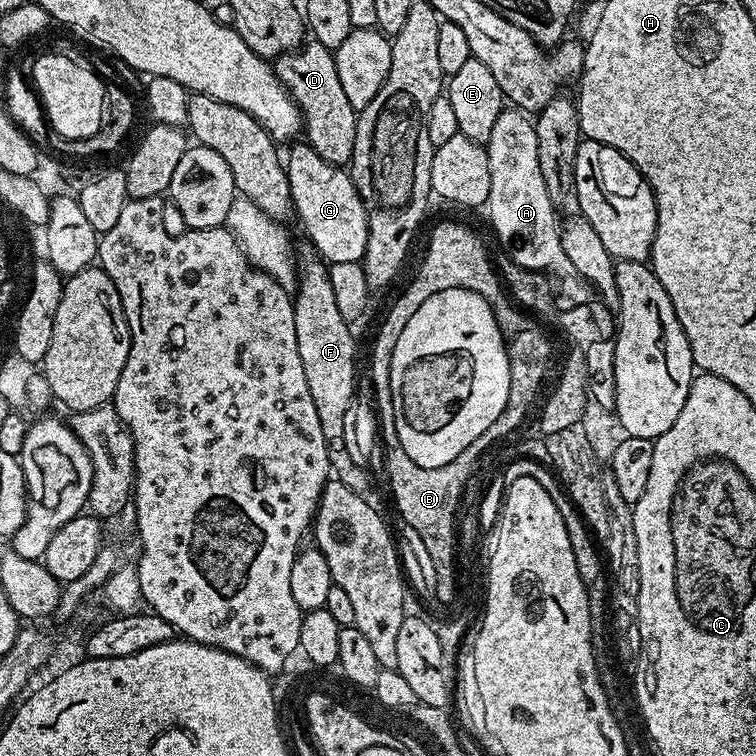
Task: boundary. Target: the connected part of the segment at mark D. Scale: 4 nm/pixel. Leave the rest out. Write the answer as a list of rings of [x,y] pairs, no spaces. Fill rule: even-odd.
[[[309,39],[299,47],[277,56],[274,60],[274,67],[277,78],[282,82],[284,89],[291,94],[297,110],[300,111],[302,132],[303,135],[308,135],[305,136],[306,143],[322,158],[326,158],[326,162],[341,166],[347,165],[354,154],[354,134],[356,133],[358,110],[354,106],[350,106],[346,93],[342,90],[342,81],[338,78],[338,66],[333,49],[322,46],[314,39]]]

